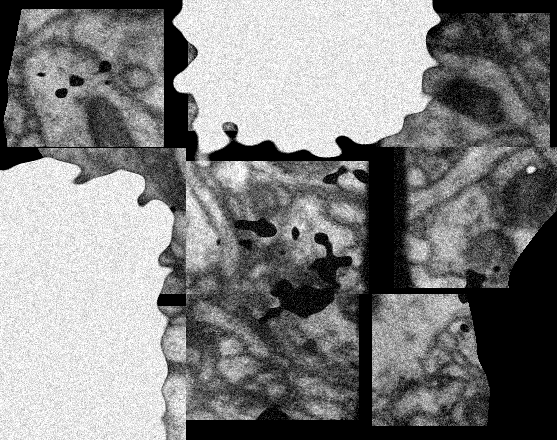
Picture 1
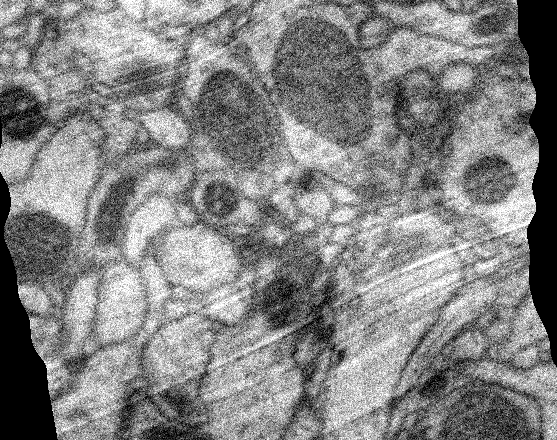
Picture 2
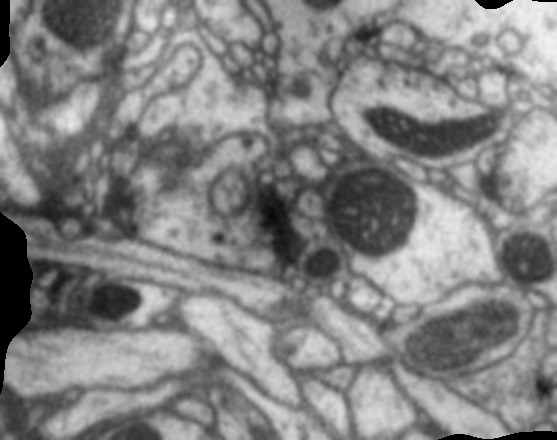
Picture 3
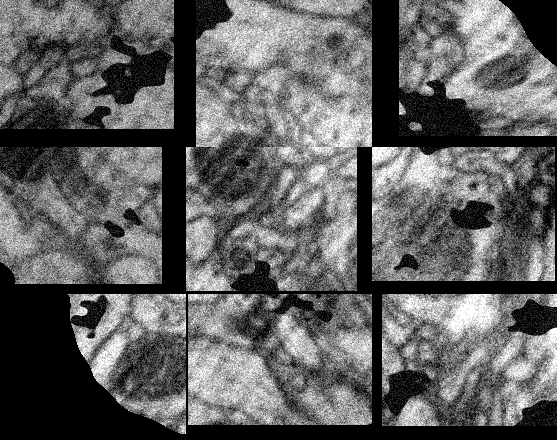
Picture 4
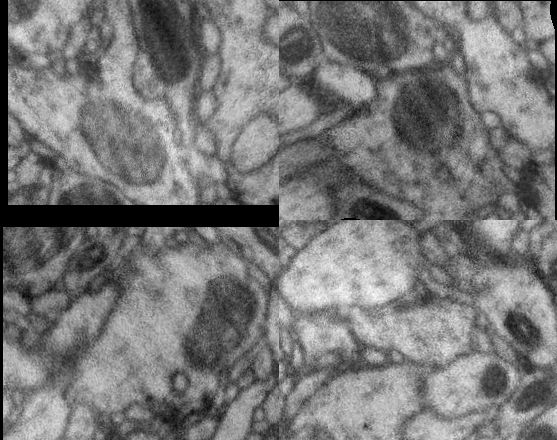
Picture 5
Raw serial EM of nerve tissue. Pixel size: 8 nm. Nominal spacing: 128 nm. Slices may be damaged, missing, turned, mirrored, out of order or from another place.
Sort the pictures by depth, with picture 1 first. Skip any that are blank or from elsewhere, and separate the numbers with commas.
1, 5, 2, 4, 3

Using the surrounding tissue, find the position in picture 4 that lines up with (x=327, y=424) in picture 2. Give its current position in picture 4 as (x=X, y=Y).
(x=160, y=30)

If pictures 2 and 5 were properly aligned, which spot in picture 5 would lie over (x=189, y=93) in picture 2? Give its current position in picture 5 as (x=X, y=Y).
(x=402, y=70)

